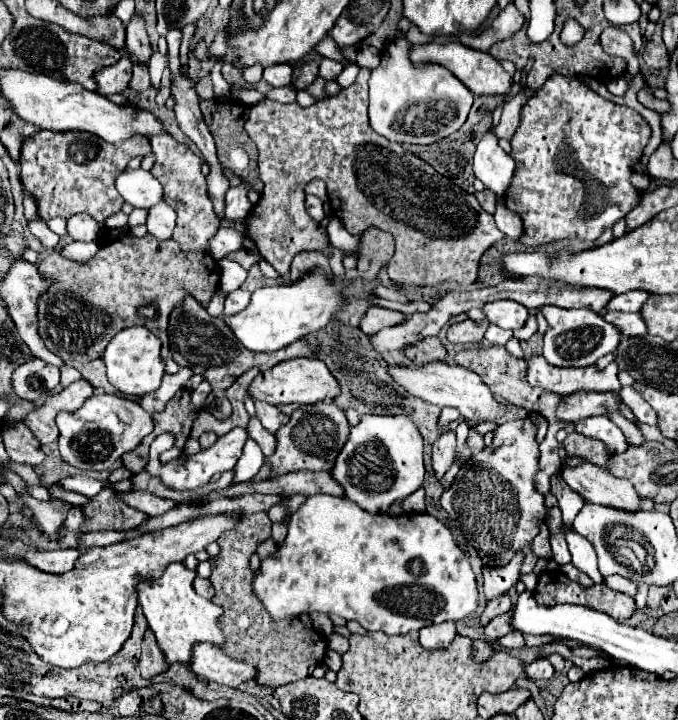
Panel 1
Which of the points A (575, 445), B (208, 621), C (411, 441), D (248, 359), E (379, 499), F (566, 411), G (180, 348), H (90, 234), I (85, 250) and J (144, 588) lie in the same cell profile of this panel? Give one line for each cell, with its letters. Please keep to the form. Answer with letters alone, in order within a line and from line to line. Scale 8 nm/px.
A
B J
C E
D G
F
H
I

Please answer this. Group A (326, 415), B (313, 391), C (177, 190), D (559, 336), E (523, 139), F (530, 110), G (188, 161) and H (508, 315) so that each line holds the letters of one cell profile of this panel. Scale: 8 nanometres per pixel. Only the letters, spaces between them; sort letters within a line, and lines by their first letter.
A
B
C G
D
E F
H

